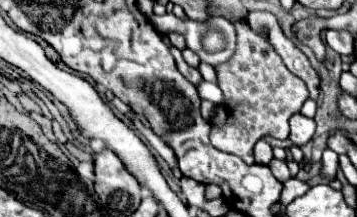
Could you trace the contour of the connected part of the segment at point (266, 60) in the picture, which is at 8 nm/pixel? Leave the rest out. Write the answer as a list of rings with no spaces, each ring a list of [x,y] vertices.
[[[235,22],[235,26],[237,52],[225,66],[217,66],[219,88],[225,94],[225,102],[217,108],[211,120],[211,144],[223,152],[241,156],[245,164],[253,164],[253,146],[259,138],[273,136],[287,140],[289,118],[309,98],[309,90],[287,70],[263,36],[255,34],[247,24]]]

